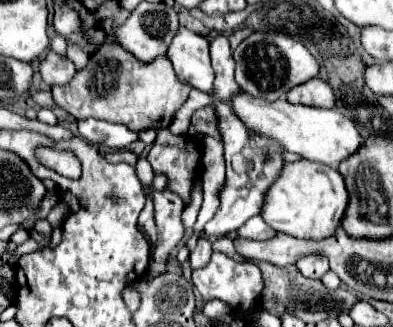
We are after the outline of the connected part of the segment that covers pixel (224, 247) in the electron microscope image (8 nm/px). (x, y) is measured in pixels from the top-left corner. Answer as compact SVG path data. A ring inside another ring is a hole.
M228 237L216 239L216 241L214 241L214 249L220 251L220 253L224 253L224 255L228 255L228 257L232 257L232 259L238 259L238 261L250 261L250 259L244 259L244 257L240 257L240 255L236 253L234 243L232 243L232 239L228 239Z

